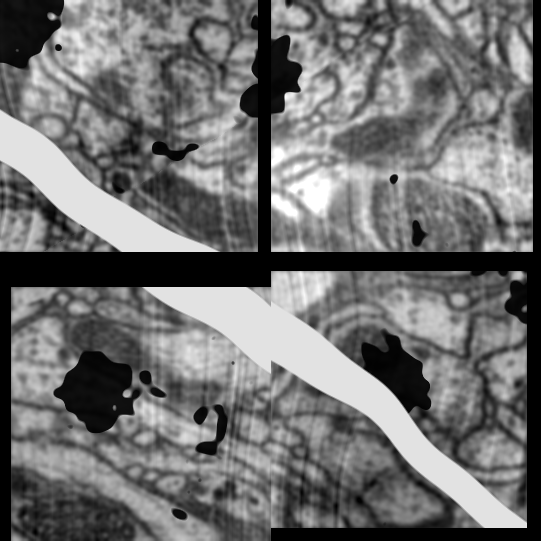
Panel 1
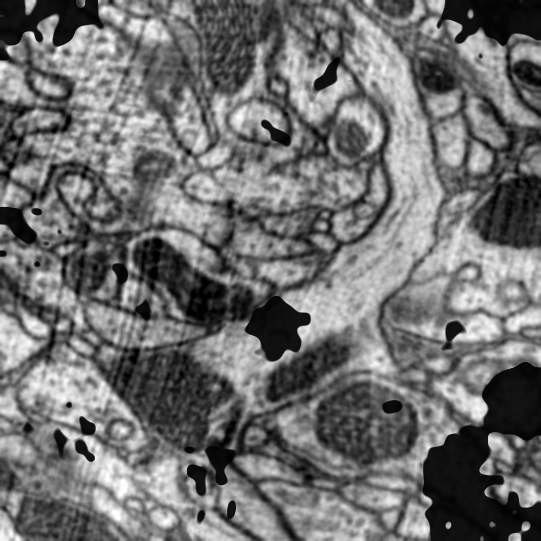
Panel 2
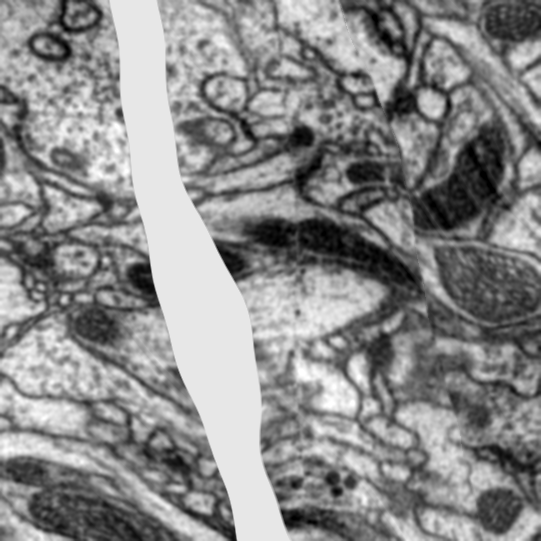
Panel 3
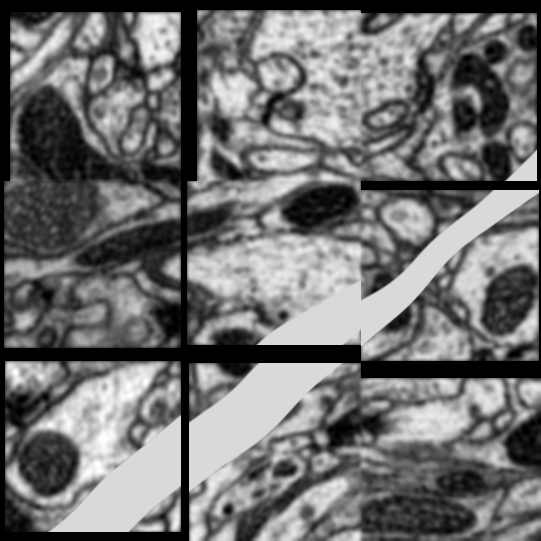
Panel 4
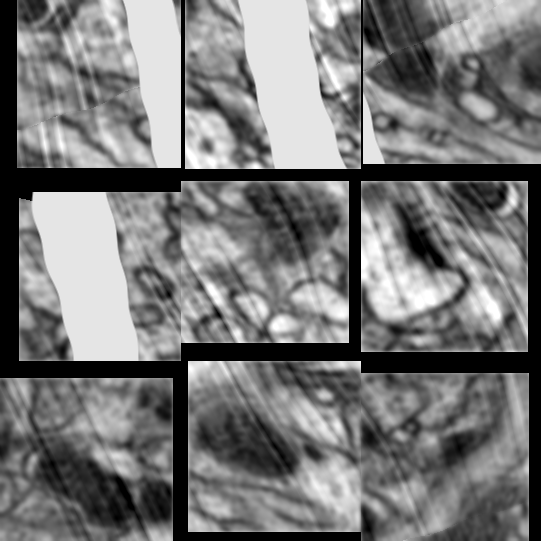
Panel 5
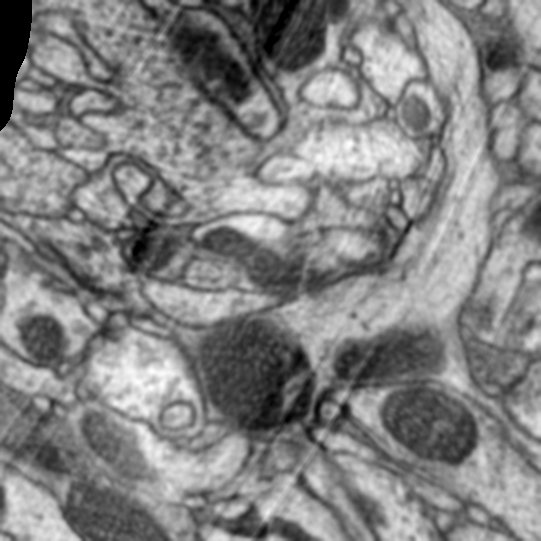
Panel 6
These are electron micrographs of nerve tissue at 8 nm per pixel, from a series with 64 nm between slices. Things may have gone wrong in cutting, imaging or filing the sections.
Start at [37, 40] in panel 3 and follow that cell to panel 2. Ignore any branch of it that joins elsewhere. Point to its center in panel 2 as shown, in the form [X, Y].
[51, 87]

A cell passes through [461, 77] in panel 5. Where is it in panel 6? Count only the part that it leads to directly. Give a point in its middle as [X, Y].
[327, 410]

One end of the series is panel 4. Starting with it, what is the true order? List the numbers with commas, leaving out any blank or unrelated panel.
4, 3, 1, 5, 2, 6

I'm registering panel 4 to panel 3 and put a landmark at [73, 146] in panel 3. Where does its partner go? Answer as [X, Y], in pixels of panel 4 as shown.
[380, 107]

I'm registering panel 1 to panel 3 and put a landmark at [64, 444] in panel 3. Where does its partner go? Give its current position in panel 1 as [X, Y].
[56, 457]

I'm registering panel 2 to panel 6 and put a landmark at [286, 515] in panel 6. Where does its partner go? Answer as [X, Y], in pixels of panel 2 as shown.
[206, 537]

